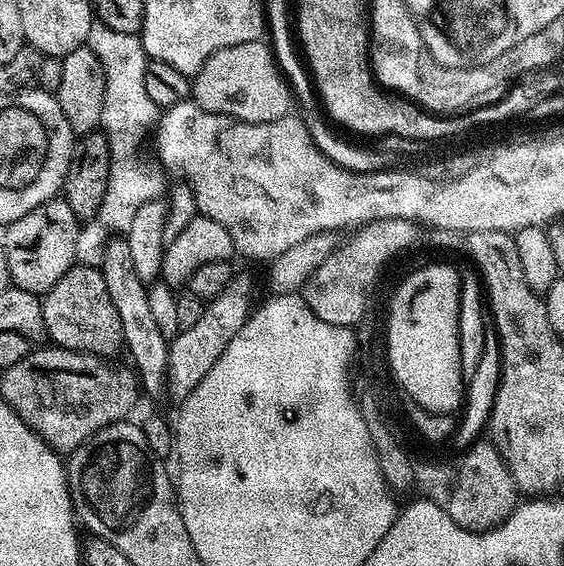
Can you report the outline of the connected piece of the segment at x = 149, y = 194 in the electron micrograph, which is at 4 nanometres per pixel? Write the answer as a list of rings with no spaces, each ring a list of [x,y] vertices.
[[[95,21],[89,29],[86,46],[91,48],[103,70],[104,97],[99,127],[109,147],[109,181],[98,216],[80,226],[75,258],[84,267],[99,267],[109,233],[125,233],[137,209],[164,194],[160,164],[142,155],[143,142],[146,139],[148,142],[149,132],[158,124],[161,109],[145,90],[149,58],[139,35],[117,33],[117,29],[109,29],[109,25]]]

